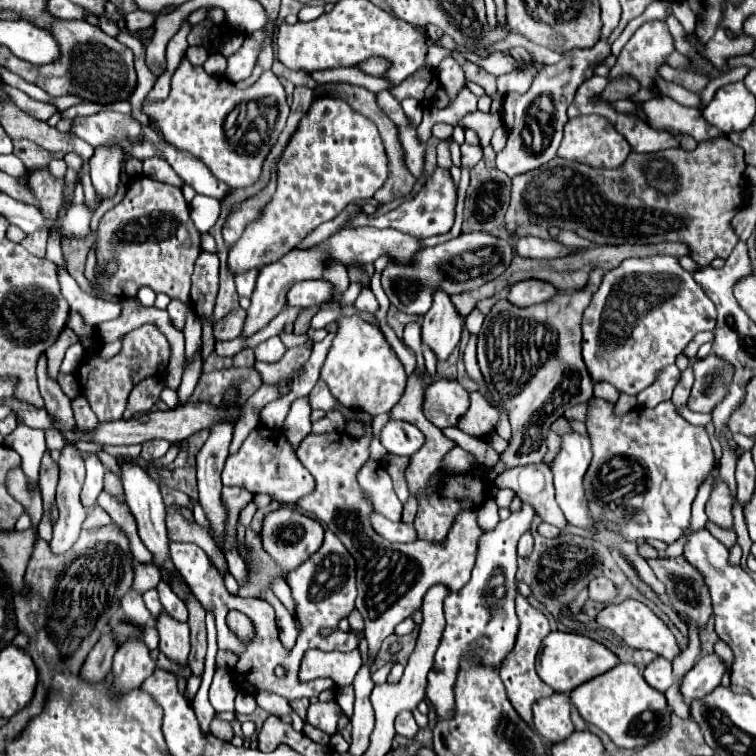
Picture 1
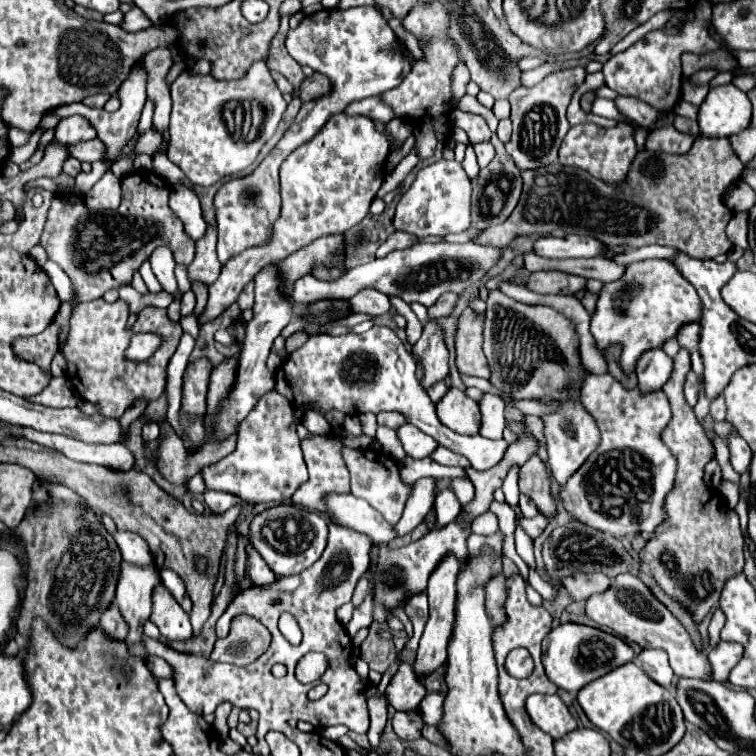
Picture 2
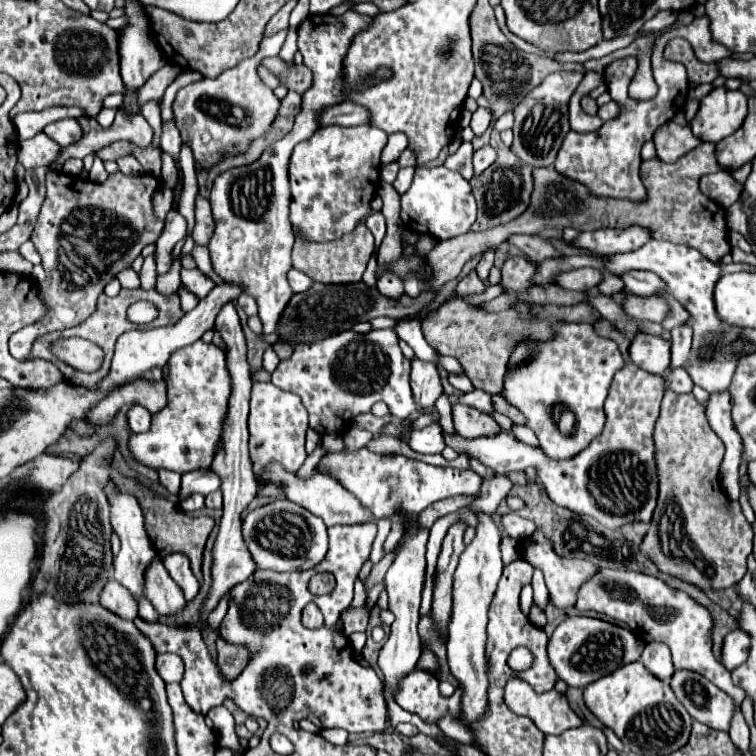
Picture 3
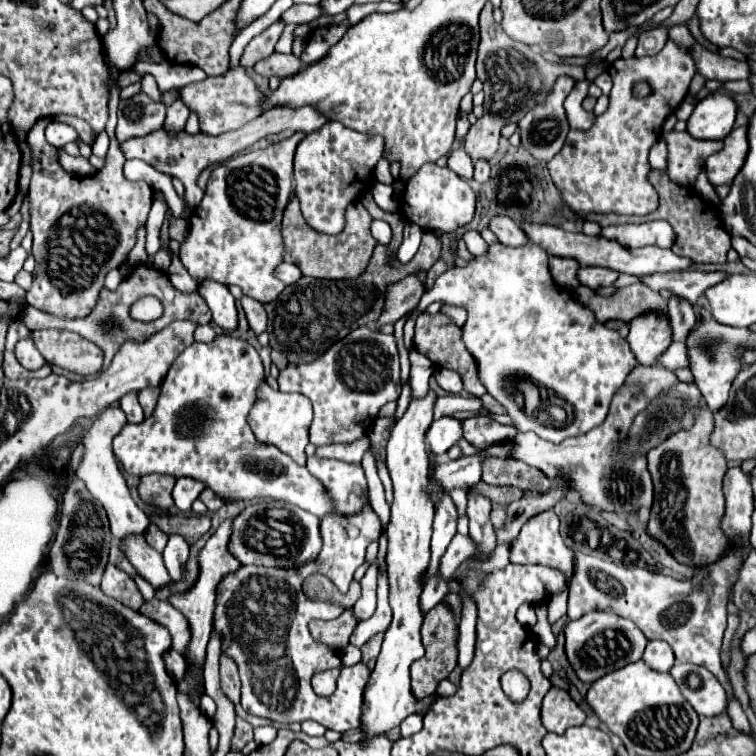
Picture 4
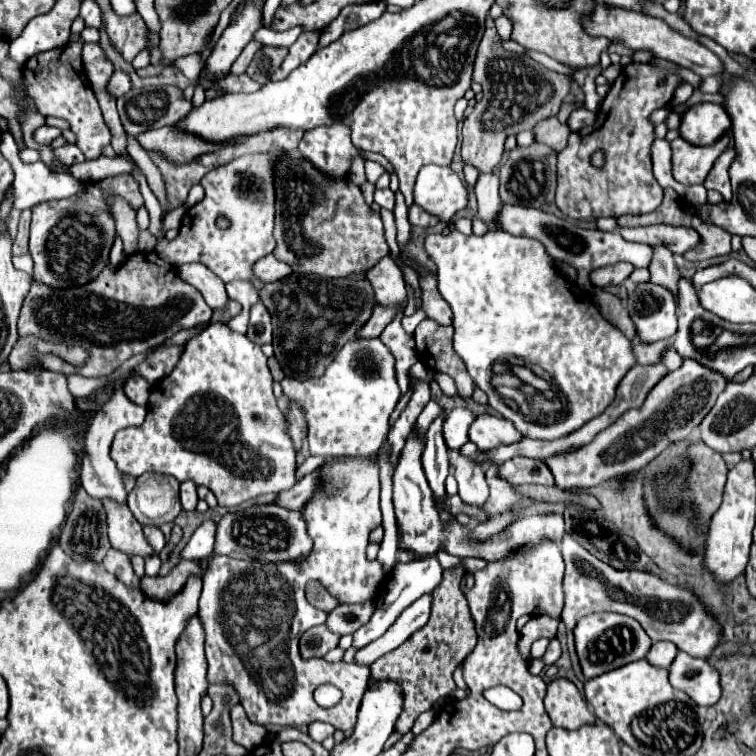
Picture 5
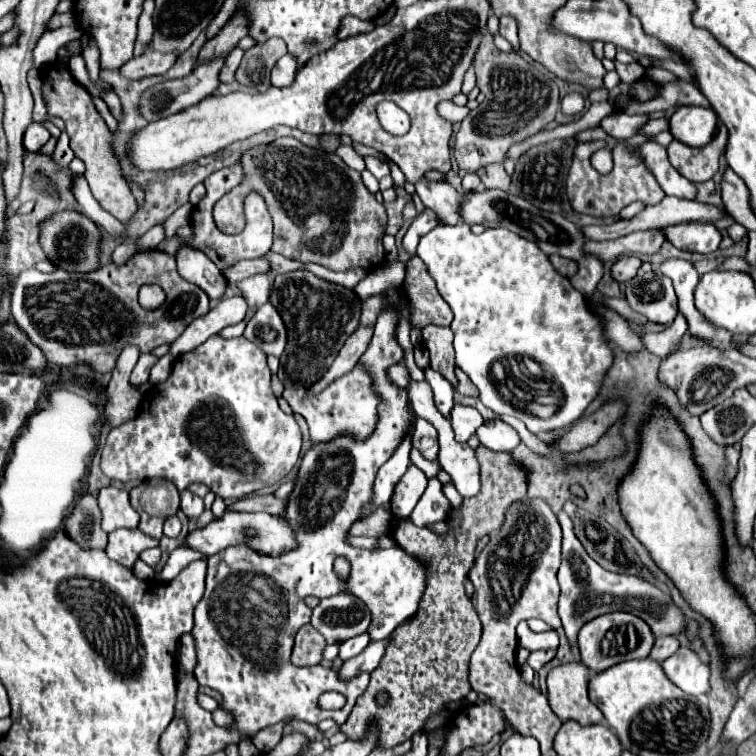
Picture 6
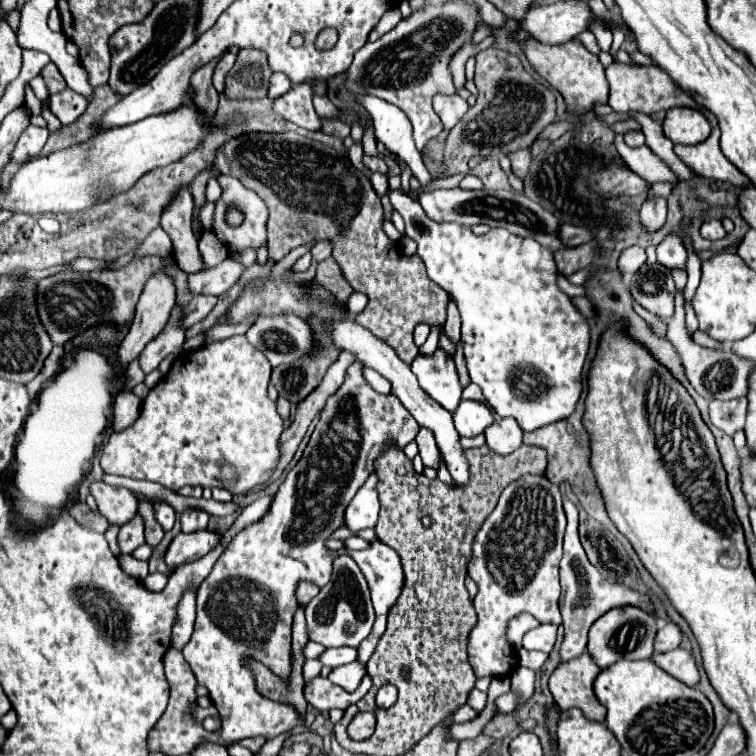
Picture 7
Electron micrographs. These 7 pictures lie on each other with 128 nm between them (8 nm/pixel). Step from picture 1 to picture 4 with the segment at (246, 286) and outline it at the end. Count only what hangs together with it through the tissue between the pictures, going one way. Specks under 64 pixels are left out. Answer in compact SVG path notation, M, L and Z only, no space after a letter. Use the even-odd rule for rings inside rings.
M242 296L240 304L242 304L244 312L246 312L246 318L248 318L250 328L252 328L256 334L264 332L264 330L266 330L266 310L264 310L264 306L262 306L260 302L252 300L252 298L246 298L246 296Z

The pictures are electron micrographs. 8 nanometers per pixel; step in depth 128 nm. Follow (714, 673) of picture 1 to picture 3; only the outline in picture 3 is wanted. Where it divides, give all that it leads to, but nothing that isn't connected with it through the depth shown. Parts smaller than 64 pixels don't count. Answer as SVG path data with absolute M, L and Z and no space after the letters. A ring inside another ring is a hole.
M734 630L724 636L720 662L728 672L738 668L748 658L748 644L750 644L748 636L744 636L744 632L740 632L740 630Z

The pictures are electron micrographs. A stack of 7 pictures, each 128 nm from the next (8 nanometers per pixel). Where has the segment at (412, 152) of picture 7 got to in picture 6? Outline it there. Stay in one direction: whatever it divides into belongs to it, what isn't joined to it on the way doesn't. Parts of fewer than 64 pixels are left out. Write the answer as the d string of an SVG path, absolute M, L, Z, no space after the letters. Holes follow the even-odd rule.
M392 102L378 104L378 120L384 130L392 132L394 136L402 136L408 130L408 114ZM424 178L416 184L416 192L426 208L438 214L444 224L460 222L460 196L450 184L424 184Z

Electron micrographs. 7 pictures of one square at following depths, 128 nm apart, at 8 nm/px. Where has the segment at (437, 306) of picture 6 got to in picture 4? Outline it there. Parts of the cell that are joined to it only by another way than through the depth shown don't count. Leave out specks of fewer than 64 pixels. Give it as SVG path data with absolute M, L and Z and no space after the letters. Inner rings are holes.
M444 306L442 312L448 314L448 316L452 316L452 320L454 320L458 326L464 326L464 324L466 324L468 312L466 312L462 306Z

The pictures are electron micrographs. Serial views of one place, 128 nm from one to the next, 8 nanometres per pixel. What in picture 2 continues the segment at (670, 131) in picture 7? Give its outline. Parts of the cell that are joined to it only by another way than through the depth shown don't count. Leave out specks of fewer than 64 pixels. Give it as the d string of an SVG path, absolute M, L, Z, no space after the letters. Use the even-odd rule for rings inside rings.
M734 84L710 88L698 112L702 136L724 138L748 128L752 118L752 104L748 96Z

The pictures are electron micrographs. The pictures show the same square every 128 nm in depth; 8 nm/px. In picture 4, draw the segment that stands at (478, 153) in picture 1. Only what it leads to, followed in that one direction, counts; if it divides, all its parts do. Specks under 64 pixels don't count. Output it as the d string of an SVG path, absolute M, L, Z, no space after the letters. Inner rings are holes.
M458 148L454 150L450 156L448 156L448 164L446 164L450 170L454 170L458 176L462 176L464 180L470 180L472 178L472 172L474 172L474 164L472 164L472 158L468 152L464 152L464 148Z

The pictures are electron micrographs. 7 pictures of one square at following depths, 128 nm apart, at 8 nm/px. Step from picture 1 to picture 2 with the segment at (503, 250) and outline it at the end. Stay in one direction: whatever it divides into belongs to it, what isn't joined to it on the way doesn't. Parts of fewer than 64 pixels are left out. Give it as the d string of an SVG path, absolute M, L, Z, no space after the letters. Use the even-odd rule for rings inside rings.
M476 242L466 244L416 244L404 250L394 250L384 258L376 258L364 266L356 266L348 272L344 272L336 280L318 280L316 276L302 276L296 280L296 288L292 294L292 300L298 304L312 304L318 300L350 300L354 294L358 294L362 288L370 286L386 296L398 296L406 304L418 302L426 308L434 306L436 300L444 292L462 294L464 290L478 286L486 274L492 270L492 266L498 264L502 258L502 248L496 246L484 246Z

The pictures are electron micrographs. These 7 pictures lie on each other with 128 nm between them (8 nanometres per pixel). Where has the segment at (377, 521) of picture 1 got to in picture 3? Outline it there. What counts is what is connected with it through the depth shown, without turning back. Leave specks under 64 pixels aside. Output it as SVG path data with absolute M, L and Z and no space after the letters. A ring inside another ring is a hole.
M272 472L272 480L274 484L284 484L284 496L296 504L300 504L302 508L306 508L308 512L312 512L314 516L320 516L324 520L326 526L336 526L336 524L364 524L364 522L376 522L374 514L362 506L358 502L356 496L352 496L340 482L316 472L312 478L308 480L300 480L296 474L290 472Z

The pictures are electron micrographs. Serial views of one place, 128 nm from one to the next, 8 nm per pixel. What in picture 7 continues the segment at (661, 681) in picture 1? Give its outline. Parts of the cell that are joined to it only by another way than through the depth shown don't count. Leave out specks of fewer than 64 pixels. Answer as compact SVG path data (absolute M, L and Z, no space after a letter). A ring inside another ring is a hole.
M662 624L654 642L654 652L670 652L674 648L678 648L682 640L682 632L676 624Z

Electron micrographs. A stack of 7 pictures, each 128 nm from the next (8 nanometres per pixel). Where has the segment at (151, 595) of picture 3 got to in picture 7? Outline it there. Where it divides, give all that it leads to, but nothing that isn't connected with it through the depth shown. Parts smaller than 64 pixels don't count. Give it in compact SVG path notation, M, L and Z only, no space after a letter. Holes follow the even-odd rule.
M104 482L90 486L100 514L114 526L122 526L136 516L136 496L128 488L114 488Z

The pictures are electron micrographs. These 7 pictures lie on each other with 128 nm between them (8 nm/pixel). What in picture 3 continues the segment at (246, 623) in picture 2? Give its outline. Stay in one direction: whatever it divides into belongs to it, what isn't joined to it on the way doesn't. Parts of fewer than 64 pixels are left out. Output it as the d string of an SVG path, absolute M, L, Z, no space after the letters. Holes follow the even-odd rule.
M222 638L216 640L216 650L218 650L218 666L228 680L236 678L246 668L248 660L252 658L242 644L230 644Z

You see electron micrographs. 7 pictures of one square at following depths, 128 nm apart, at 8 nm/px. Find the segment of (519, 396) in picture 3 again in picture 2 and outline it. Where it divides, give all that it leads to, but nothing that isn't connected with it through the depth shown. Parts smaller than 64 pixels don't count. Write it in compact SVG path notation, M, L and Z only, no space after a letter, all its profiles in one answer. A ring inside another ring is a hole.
M582 382L576 384L576 388L572 388L572 398L574 398L572 402L560 404L560 412L542 418L546 424L544 434L546 434L546 444L548 444L548 466L560 488L586 462L586 458L596 450L596 444L600 442L600 432L594 424L594 418L584 410L580 402L580 386Z

